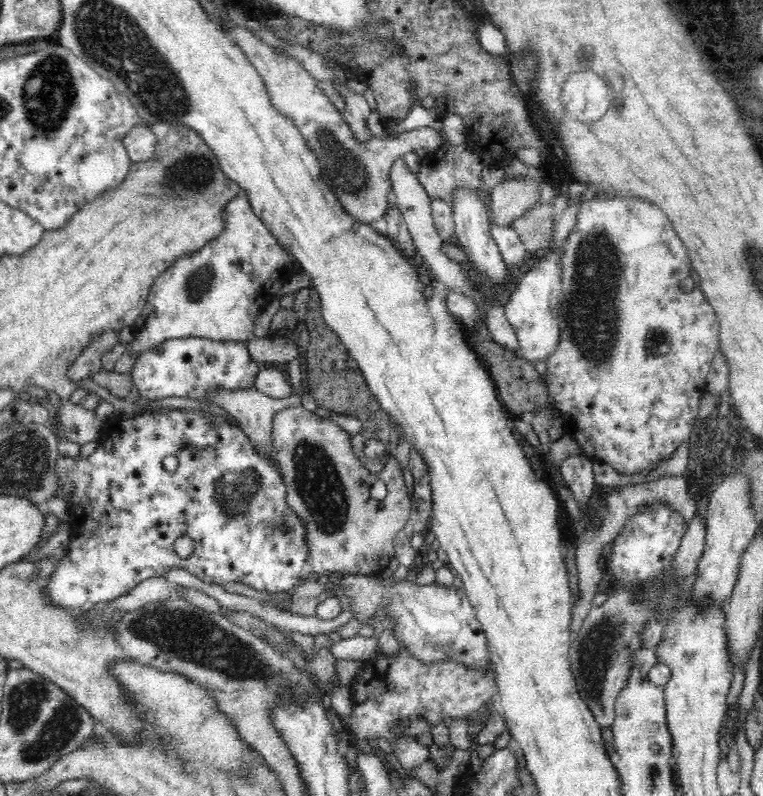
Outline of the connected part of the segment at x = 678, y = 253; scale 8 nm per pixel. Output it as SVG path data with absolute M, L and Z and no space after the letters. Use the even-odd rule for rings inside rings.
M615 197L587 200L580 204L576 216L576 224L568 238L564 240L563 260L561 261L562 296L556 304L556 319L558 319L560 341L553 354L547 360L547 387L549 398L561 412L565 423L565 433L569 434L586 455L594 461L611 466L618 474L634 476L641 472L654 470L663 460L669 459L682 443L686 443L696 430L696 419L702 395L707 390L707 374L709 373L713 356L719 350L719 320L712 305L707 302L702 290L694 287L692 292L684 292L680 286L682 280L690 278L691 263L683 240L676 234L666 214L652 206L652 203L640 198Z

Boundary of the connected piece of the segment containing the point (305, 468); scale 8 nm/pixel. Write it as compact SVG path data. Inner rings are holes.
M304 405L280 409L272 421L272 437L273 447L277 450L276 459L280 465L280 470L287 488L287 501L289 507L305 522L306 539L309 544L309 557L307 562L312 565L313 577L324 578L328 572L341 572L346 575L372 575L381 572L388 566L388 563L394 557L394 544L397 534L404 528L408 522L411 513L411 500L406 492L406 484L404 483L404 475L394 456L388 456L387 466L382 469L381 473L370 472L362 461L354 454L351 445L351 436L348 432L344 432L340 426L336 426L328 421L326 417L320 417L314 413L314 408L309 412ZM377 480L382 480L386 484L387 494L382 500L375 500L370 495L370 488Z

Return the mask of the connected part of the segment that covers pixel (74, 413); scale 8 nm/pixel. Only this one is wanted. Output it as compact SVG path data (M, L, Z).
M69 401L60 407L57 418L64 429L65 438L78 445L98 440L104 426L94 411Z

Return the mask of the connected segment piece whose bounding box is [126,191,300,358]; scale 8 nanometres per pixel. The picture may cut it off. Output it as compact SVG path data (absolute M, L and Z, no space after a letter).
M240 192L238 195L234 196L232 200L228 201L226 207L223 208L223 219L226 221L224 223L223 231L220 232L214 240L211 240L208 244L205 244L203 248L200 248L198 252L190 253L184 255L180 258L171 268L158 276L154 283L152 284L151 291L149 292L146 306L141 312L140 317L134 322L132 326L132 340L130 341L129 347L126 348L126 353L136 355L136 358L142 353L148 352L149 350L155 349L157 345L162 344L165 340L172 340L175 338L184 337L204 337L208 340L217 341L241 341L248 344L253 338L256 338L254 331L254 320L258 313L263 309L266 304L270 303L272 298L272 285L276 280L282 279L284 281L289 280L292 276L297 274L300 270L299 263L297 259L272 236L270 230L268 230L267 225L263 223L252 211L251 204L248 202L248 197L244 192Z

